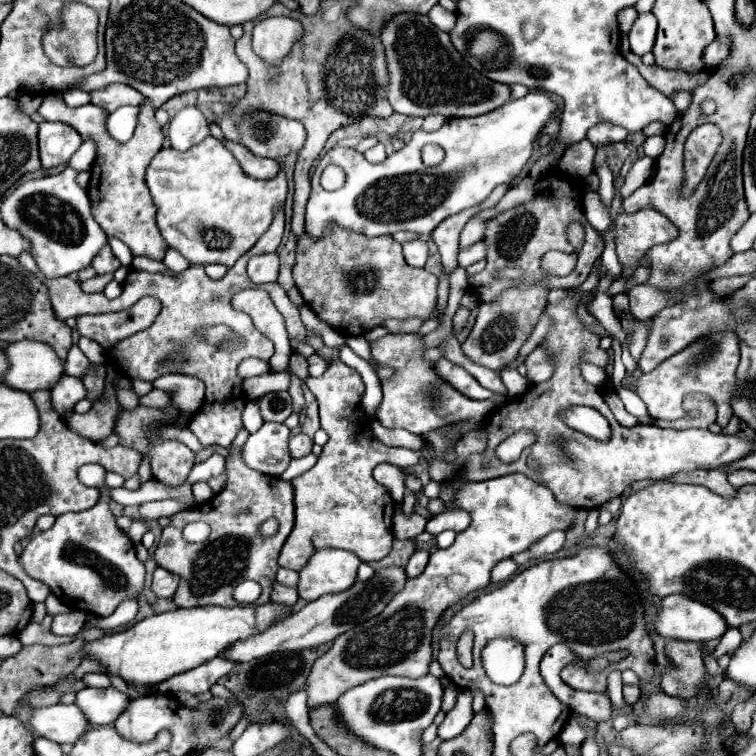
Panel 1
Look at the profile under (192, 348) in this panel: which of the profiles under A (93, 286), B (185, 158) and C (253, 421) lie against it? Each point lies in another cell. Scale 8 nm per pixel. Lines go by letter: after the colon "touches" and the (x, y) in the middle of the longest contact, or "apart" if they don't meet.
A: touches (89, 292)
B: touches (258, 238)
C: touches (242, 413)

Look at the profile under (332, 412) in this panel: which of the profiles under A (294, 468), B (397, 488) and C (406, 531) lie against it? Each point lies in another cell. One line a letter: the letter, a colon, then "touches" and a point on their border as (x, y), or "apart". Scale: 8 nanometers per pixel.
A: touches (306, 470)
B: touches (382, 484)
C: touches (391, 524)

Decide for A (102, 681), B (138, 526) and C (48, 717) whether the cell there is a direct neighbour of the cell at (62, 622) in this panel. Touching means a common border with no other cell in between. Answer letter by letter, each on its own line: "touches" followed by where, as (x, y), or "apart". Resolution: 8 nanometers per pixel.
A: apart
B: apart
C: apart

